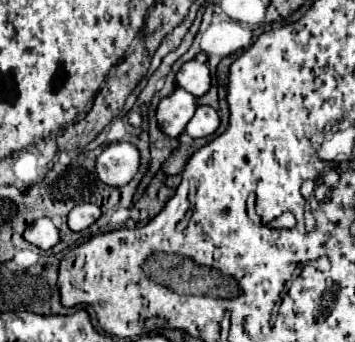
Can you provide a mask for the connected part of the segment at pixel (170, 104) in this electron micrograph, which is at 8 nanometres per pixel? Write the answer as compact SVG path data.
M175 87L175 91L167 97L163 97L157 105L155 117L159 123L159 129L169 137L179 137L193 117L193 111L197 109L197 97L189 95L185 89Z

